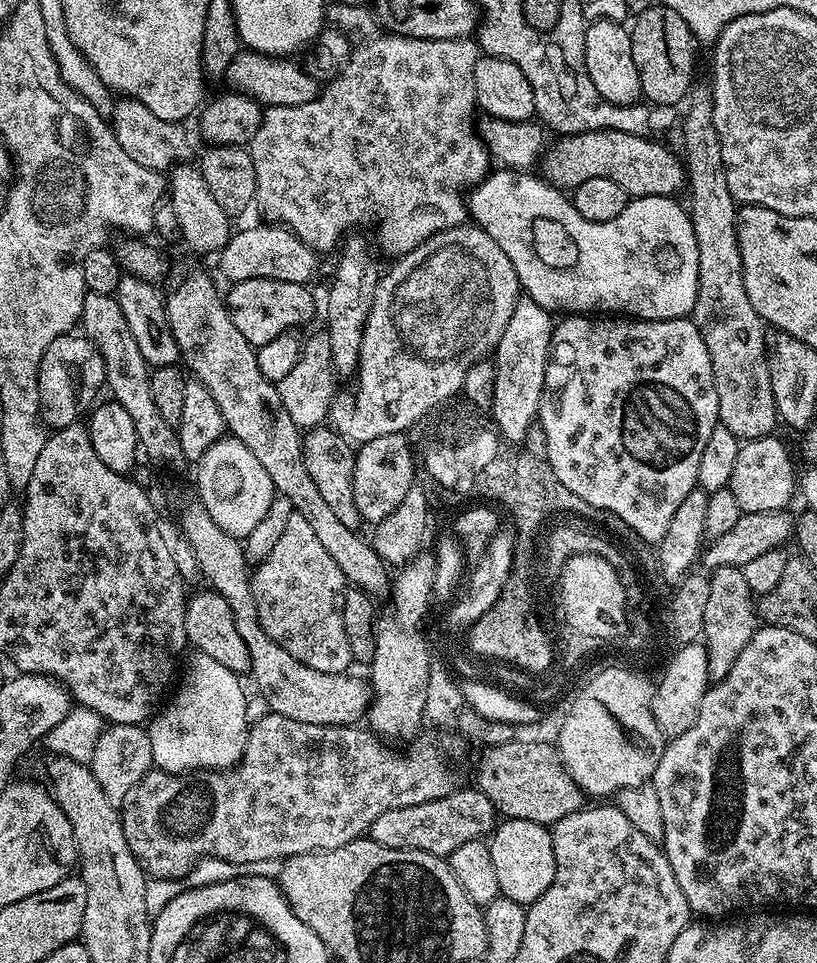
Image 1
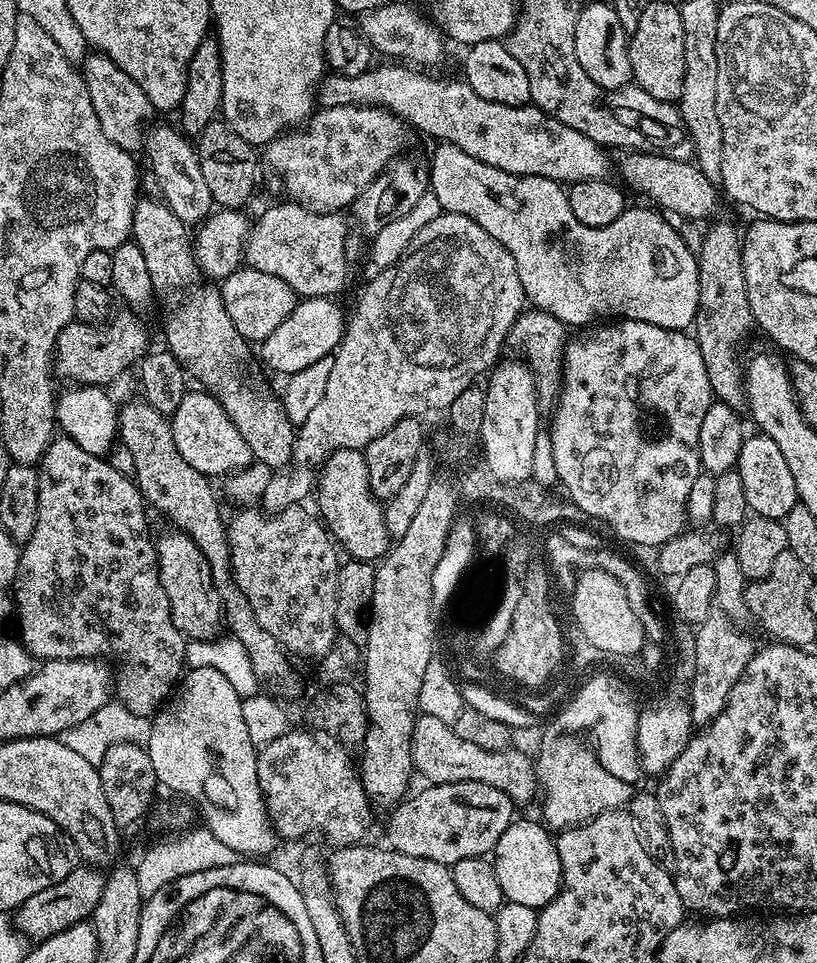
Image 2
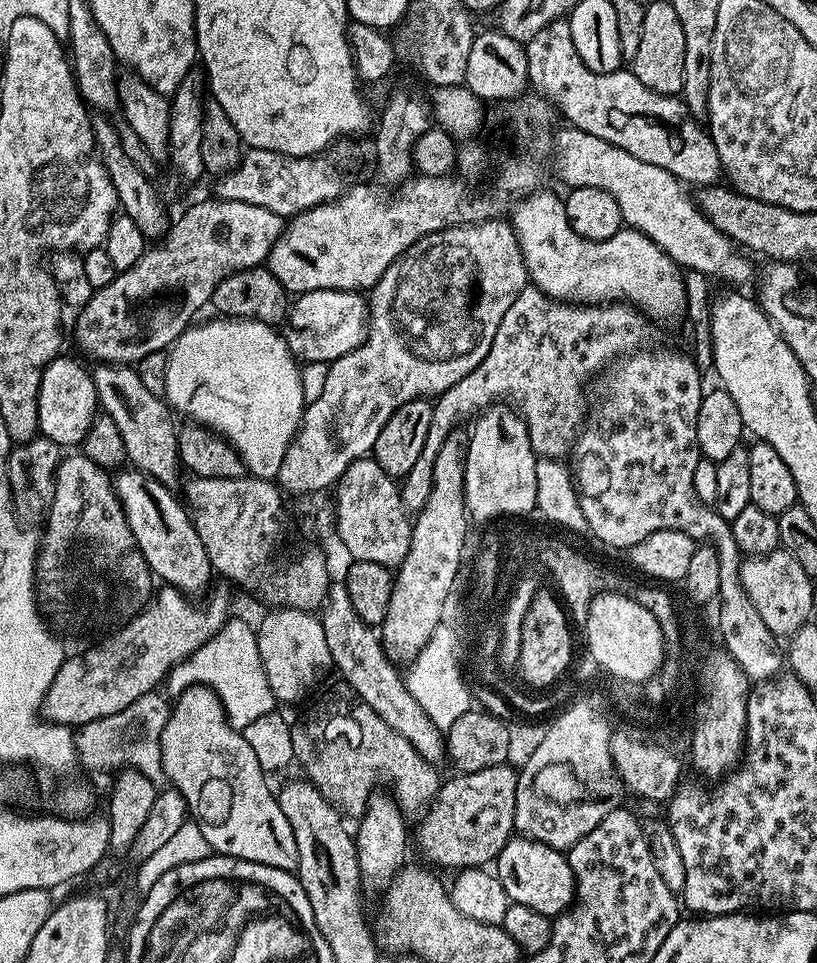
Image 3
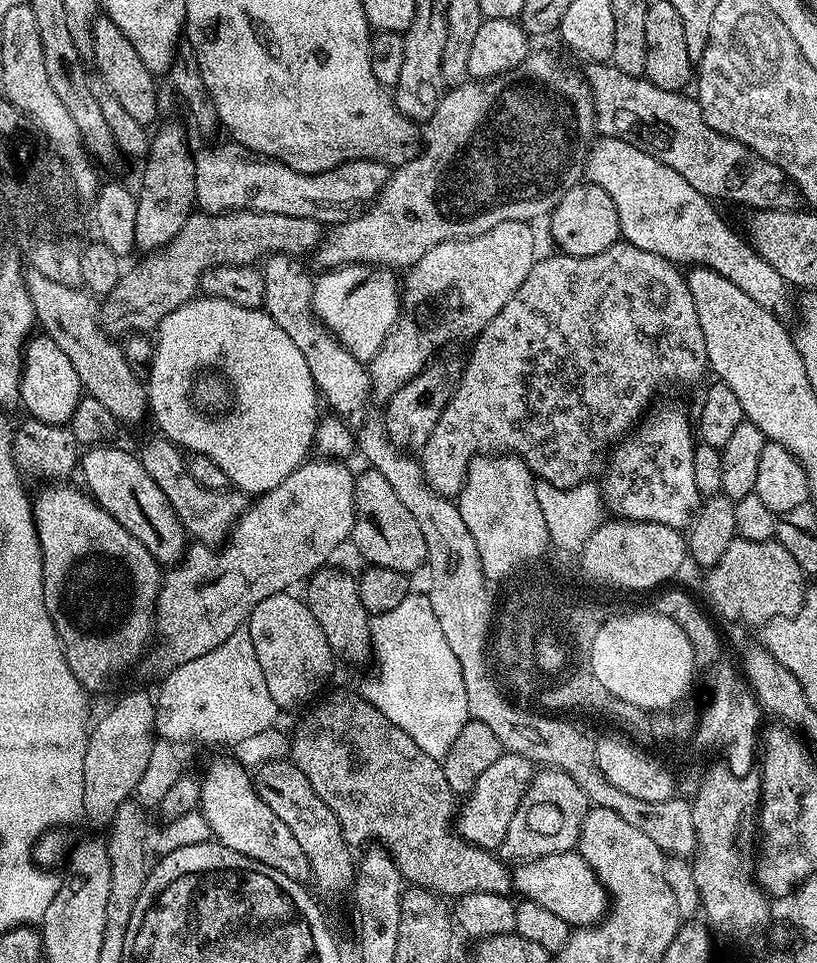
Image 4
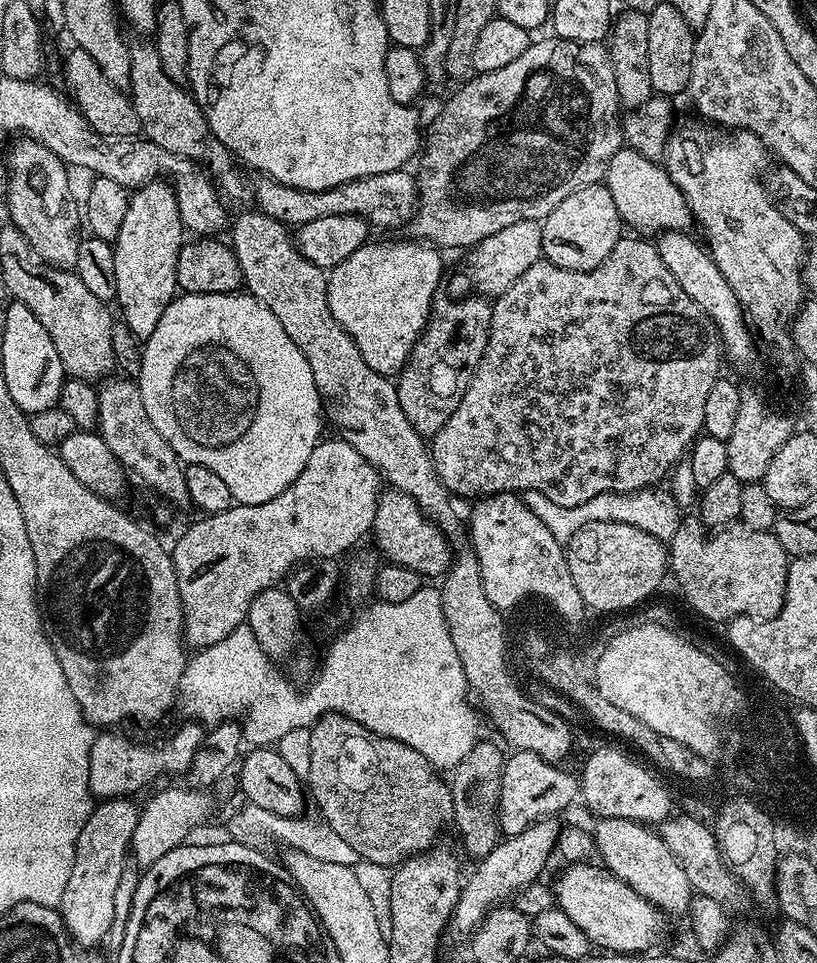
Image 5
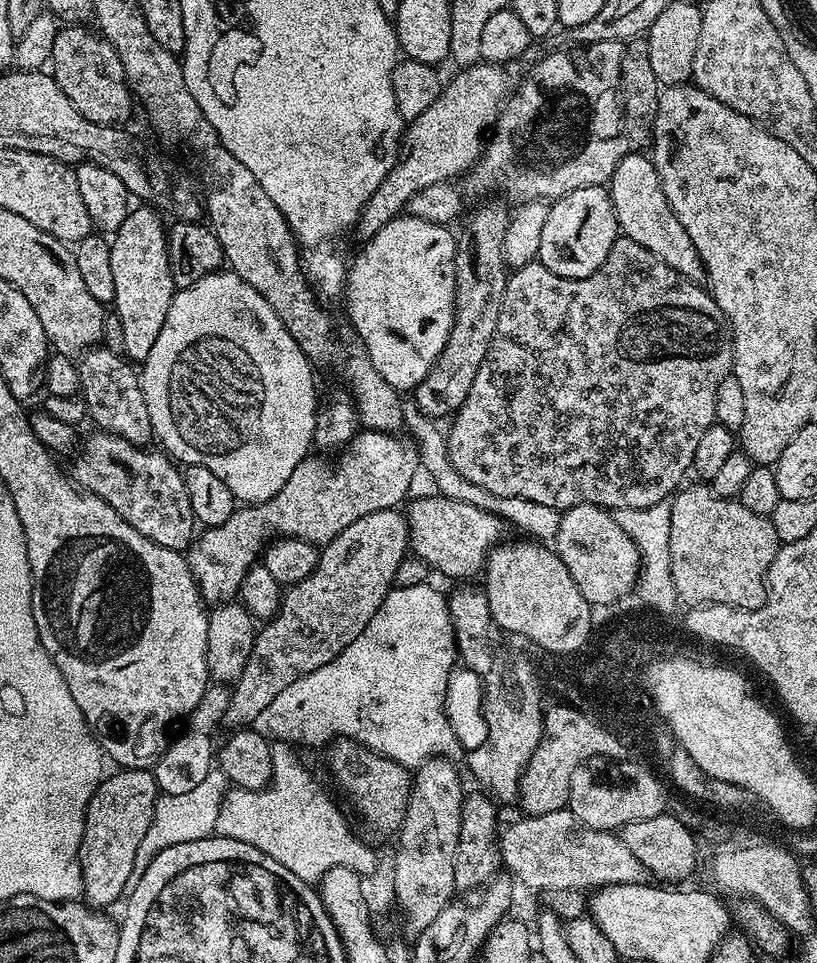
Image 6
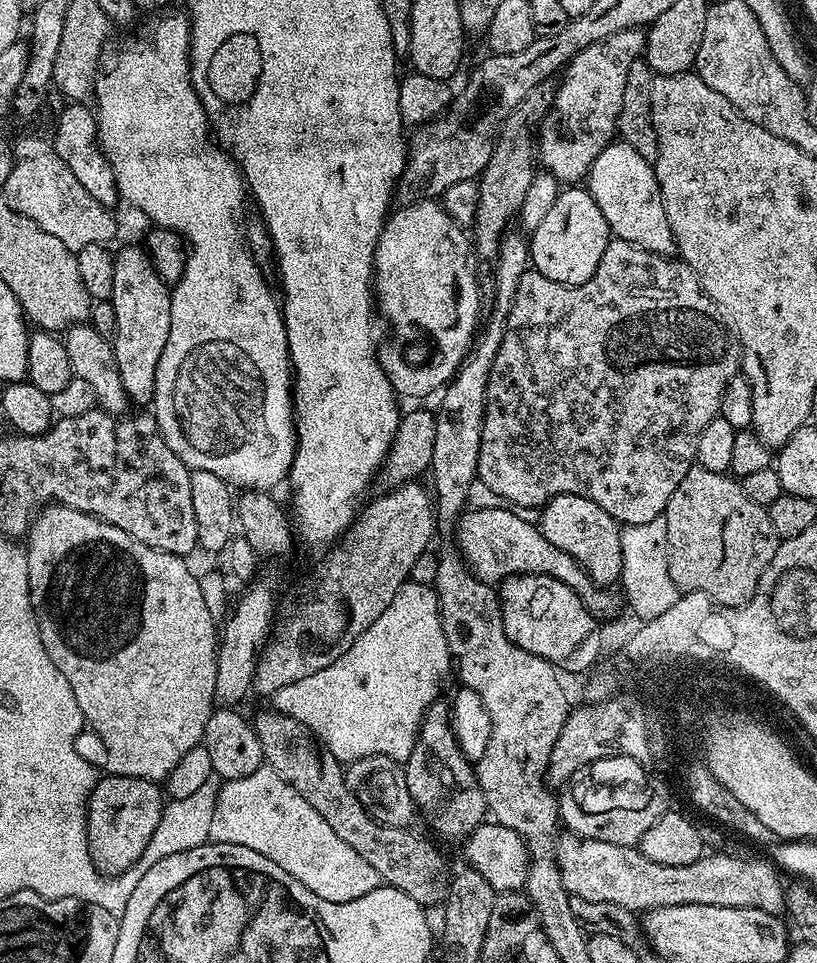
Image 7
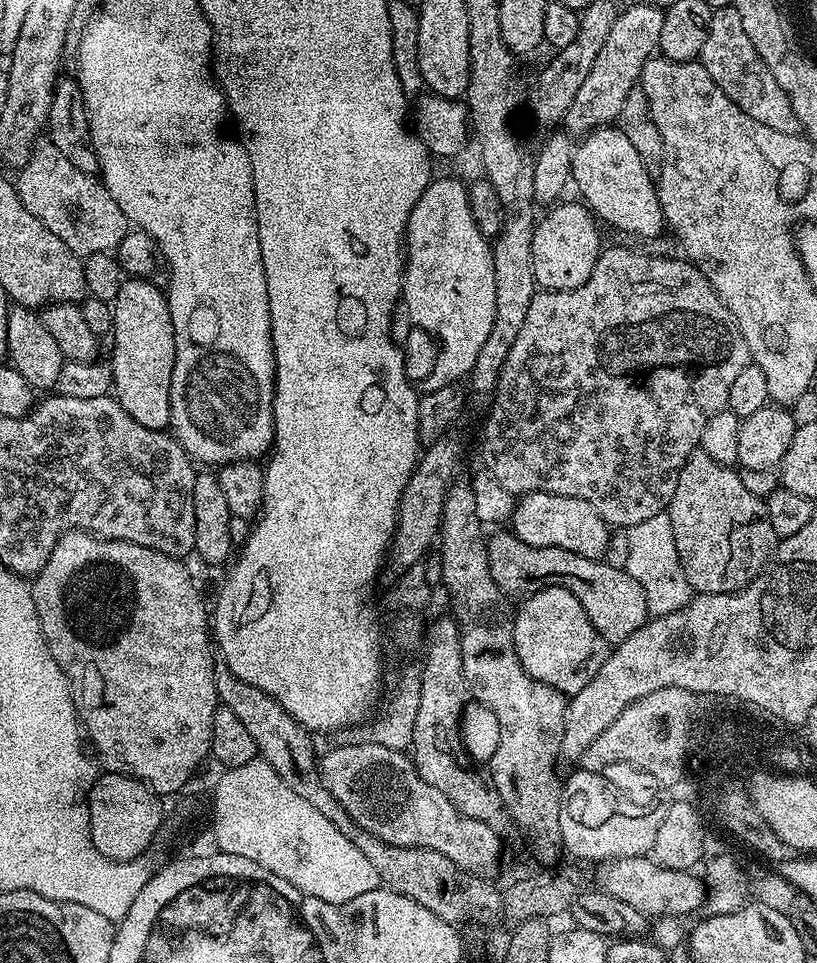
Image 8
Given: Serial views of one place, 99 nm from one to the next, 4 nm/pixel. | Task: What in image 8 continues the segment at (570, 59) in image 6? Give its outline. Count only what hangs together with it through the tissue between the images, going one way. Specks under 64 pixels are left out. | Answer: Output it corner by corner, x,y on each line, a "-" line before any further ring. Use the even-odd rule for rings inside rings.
650,2
632,4
621,11
610,30
610,38
606,38
606,46
602,46
598,58
594,58
594,66
590,66
586,82
582,82
570,110
564,115
562,124
569,133
587,134
593,128
619,121
626,94
637,87
645,62
651,60
660,47
663,21
664,9
656,8

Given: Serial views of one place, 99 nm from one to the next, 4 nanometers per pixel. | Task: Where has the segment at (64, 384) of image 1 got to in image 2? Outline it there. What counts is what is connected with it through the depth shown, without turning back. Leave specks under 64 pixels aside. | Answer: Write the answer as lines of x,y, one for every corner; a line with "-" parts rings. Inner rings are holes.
124,310
121,316
117,316
117,314
113,315
105,323
83,324
73,322
67,324
62,330
62,334
58,334
58,338
56,339
56,350
54,353
55,375
68,380
64,382
71,382
76,386
108,386
111,380
118,379
131,364
133,367
150,348
150,344
148,344
148,332
144,329
143,322
136,316
139,315

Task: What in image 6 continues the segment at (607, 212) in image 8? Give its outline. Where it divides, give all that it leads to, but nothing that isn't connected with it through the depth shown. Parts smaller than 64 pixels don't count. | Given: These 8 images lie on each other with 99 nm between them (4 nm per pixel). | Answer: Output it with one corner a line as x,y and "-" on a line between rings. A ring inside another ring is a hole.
629,151
628,155
622,158
622,162
618,162
607,185
614,206
617,229
638,242
638,246
646,246
646,250
650,250
654,258
666,262
666,266
678,270
678,274
682,274
687,280
703,281
705,274
702,258
698,250
694,250
690,234
686,234
682,222
678,222
678,214
674,214
674,210
666,202
658,170
647,155
639,156
636,152
639,151

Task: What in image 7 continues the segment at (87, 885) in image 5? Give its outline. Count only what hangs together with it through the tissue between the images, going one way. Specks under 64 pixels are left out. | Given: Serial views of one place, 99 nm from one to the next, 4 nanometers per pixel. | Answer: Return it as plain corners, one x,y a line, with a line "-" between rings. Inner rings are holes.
104,774
97,779
94,790
88,795
88,849
96,869
104,876
123,876
126,870
137,867
142,850
160,831
160,819
166,803
165,793
155,780

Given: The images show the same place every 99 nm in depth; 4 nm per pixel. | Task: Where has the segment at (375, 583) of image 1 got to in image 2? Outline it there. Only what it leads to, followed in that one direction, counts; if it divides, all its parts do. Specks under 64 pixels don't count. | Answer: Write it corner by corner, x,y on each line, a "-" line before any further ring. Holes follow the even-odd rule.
137,199
134,206
131,239
142,250
142,258
146,258
153,293
164,303
167,351
178,358
189,377
197,376
204,383
201,385
215,396
222,410
226,410
230,422
238,426
238,434
246,438
253,461
273,470
288,467
292,463
297,429
287,417
281,397
248,373
249,341
234,330
234,322
230,322
230,314
226,314
219,287
206,282
196,261
189,225
184,224
163,200
144,199

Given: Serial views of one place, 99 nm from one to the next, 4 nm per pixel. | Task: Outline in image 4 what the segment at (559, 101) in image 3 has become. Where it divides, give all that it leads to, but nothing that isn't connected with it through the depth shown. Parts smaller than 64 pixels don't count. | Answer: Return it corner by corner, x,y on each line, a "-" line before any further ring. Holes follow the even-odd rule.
592,62
587,67
586,79
592,91
592,101
596,104
596,128
601,137
622,138
646,150
651,156
658,158
658,162
682,174
683,178
698,190
698,193
708,197
712,202
733,200
736,204
745,204
748,210
765,208
790,212
797,207
796,185
788,179
788,175
778,166
774,166
774,162
766,162
766,158
754,154
738,141
714,131
706,122
700,105
691,95
684,92
658,90
658,86
651,84
647,78
622,74
622,70
604,62

